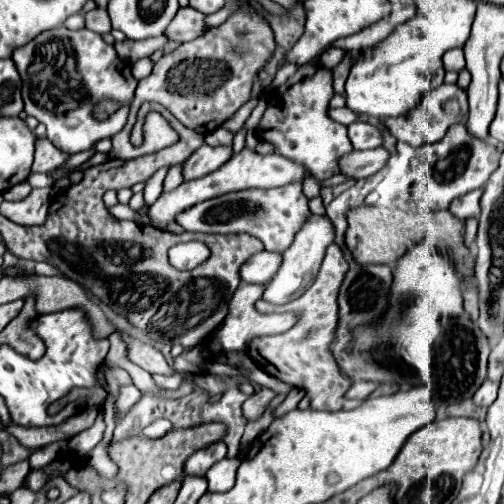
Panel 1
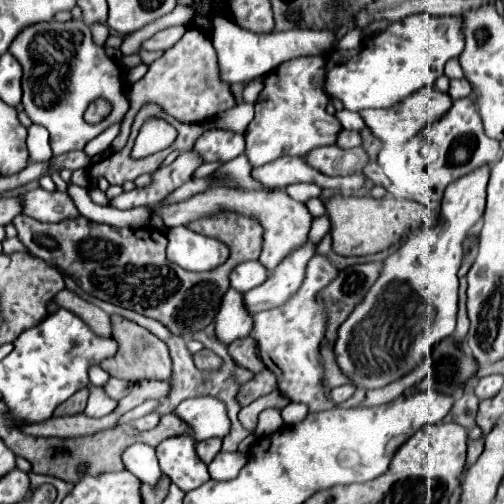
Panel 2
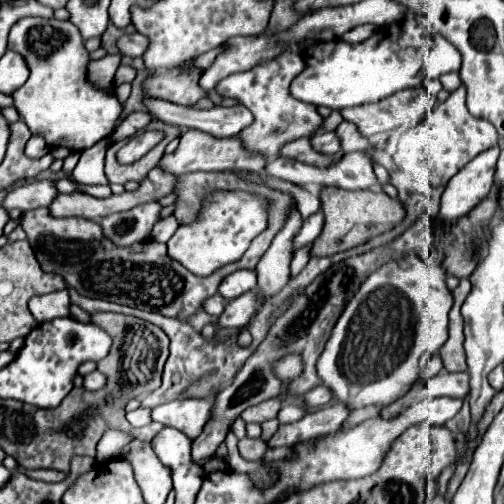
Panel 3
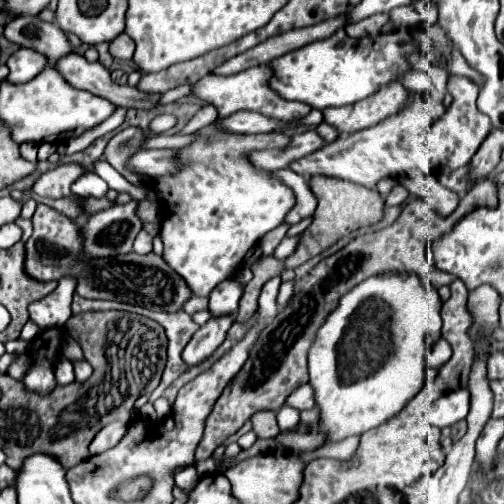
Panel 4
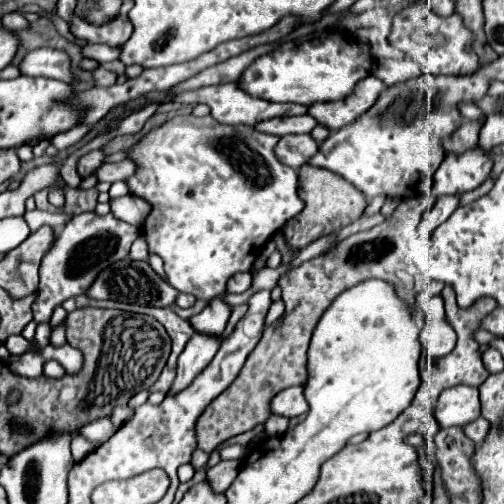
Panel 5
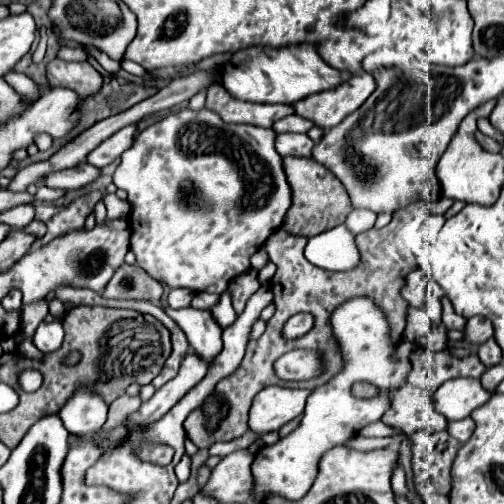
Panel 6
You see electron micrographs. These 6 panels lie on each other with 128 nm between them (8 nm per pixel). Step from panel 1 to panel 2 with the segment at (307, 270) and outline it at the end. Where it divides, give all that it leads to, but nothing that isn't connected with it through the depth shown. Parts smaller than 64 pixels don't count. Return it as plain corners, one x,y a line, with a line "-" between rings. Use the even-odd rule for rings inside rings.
304,244
298,252
292,252
292,256
286,256
278,268
268,276
268,280
248,292
244,292
244,306
250,316
262,310
270,310
274,306
280,306
296,288
300,288
304,280
304,268
308,260
314,256
314,246

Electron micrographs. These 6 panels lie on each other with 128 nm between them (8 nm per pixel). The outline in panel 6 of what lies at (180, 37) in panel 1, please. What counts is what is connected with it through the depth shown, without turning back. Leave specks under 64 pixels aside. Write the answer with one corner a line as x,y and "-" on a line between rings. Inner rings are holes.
62,46
56,54
56,58
60,60
66,60
66,62
80,62
80,60
86,60
86,54
82,48
68,48
68,46

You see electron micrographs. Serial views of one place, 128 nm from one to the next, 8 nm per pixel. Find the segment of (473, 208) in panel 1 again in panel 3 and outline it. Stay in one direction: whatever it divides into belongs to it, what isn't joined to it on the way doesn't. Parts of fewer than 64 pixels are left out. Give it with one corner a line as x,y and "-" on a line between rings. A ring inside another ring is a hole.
488,148
480,152
470,164
466,164
446,186
440,202
438,218
442,222
456,220
468,214
494,186
494,172
500,148
-
420,256
398,258
376,272
372,272
346,304
336,326
330,332
330,338
324,344
324,350
316,362
318,376
322,384
332,392
336,402
346,404
350,410
364,408
368,404
388,406
402,398
414,382
420,378
420,358
424,352
440,350
448,340
448,312
452,308
452,294
446,288
446,272
442,270
438,256
434,262
426,262

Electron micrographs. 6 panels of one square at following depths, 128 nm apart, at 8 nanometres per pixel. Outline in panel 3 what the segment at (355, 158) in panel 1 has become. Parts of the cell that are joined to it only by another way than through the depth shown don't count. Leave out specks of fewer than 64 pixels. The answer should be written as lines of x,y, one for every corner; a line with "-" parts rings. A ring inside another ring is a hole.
300,138
300,140
292,140
286,142
280,148
282,156
298,156
298,160
302,162
310,162
310,164
334,164
334,156
318,156
318,152
312,152
312,146
308,144
308,138

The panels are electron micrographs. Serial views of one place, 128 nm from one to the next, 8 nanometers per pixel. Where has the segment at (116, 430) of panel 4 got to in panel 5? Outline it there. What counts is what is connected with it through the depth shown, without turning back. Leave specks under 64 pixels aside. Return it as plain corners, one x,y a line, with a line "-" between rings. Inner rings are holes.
100,418
100,420
94,420
90,424
84,424
78,432
92,442
106,442
114,434
114,428
112,428
110,418

